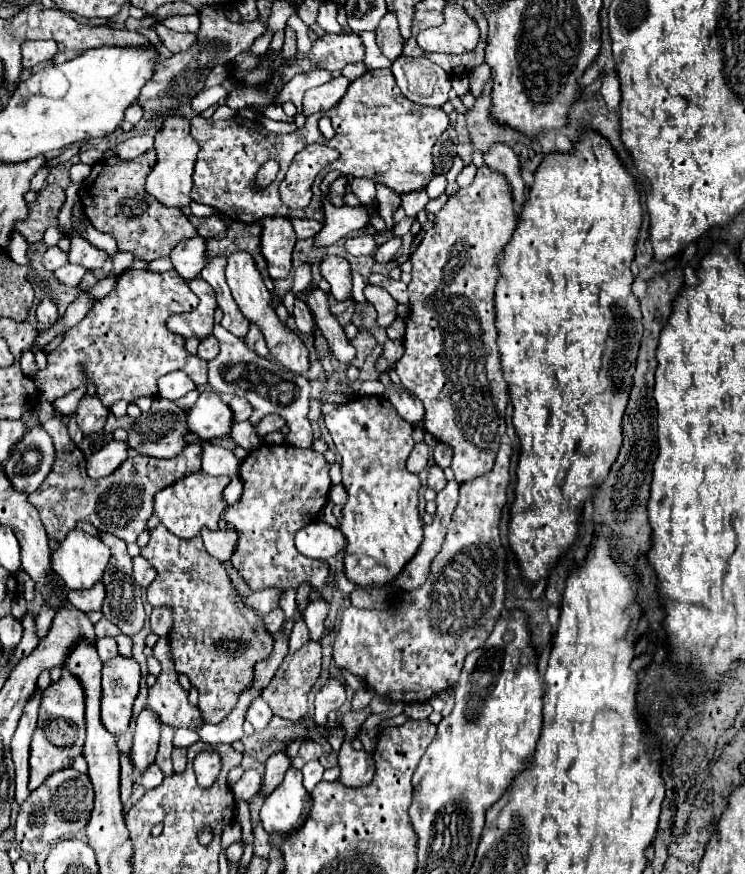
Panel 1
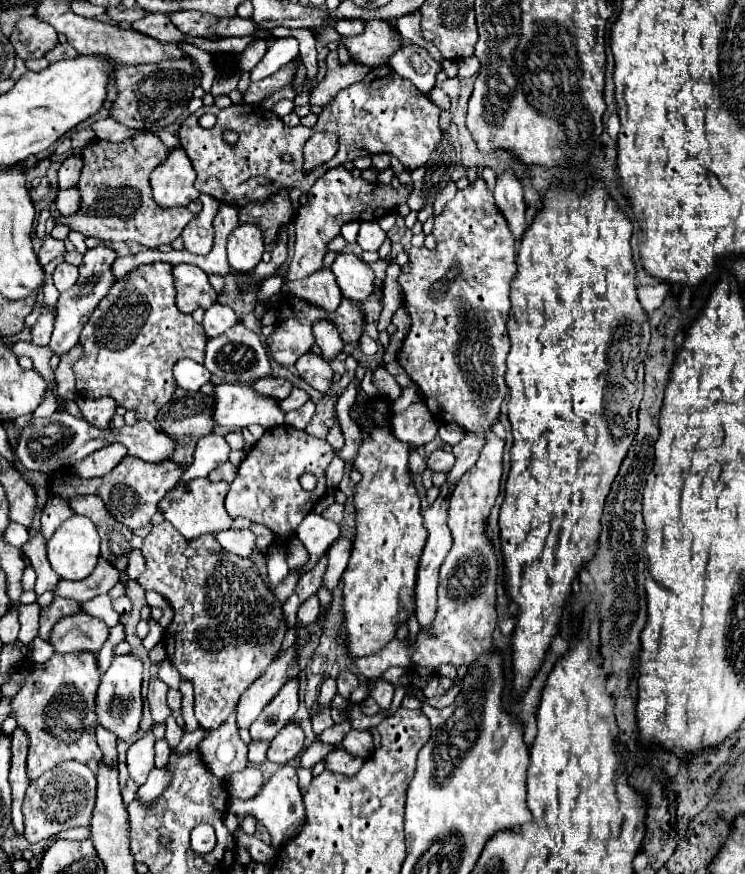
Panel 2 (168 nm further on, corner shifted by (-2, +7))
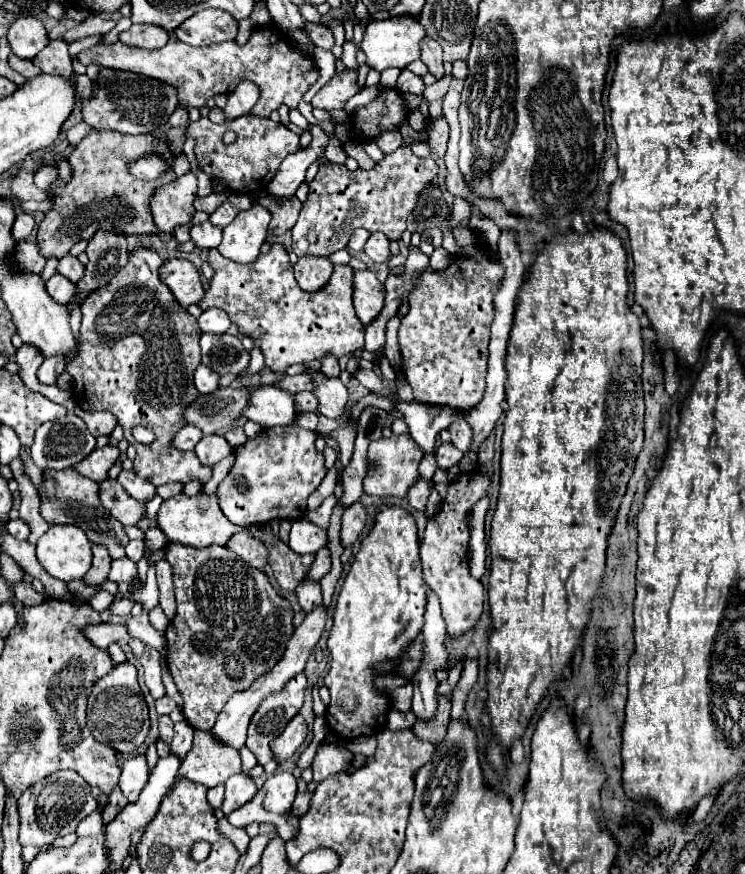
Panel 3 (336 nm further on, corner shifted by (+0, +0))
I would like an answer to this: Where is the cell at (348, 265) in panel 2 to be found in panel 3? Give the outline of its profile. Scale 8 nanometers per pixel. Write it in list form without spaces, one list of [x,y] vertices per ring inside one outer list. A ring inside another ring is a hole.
[[[369,269],[353,271],[353,303],[363,325],[371,323],[383,309],[385,289]]]

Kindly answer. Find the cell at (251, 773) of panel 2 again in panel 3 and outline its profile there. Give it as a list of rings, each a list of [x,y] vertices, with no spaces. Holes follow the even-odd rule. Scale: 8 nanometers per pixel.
[[[233,775],[233,777],[229,777],[229,781],[225,783],[223,813],[239,809],[247,801],[251,801],[251,797],[255,793],[257,793],[257,785],[253,783],[253,779],[249,779],[245,775]]]

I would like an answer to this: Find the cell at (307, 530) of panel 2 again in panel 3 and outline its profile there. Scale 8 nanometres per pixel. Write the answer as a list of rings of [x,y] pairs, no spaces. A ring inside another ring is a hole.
[[[297,519],[293,521],[293,527],[291,527],[289,547],[299,555],[317,553],[323,547],[327,547],[327,531],[313,525],[307,519]]]

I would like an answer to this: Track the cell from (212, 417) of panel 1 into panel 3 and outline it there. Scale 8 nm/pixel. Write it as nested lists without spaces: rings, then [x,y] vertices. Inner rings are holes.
[[[277,387],[251,389],[247,407],[243,409],[241,417],[253,423],[259,423],[263,429],[289,425],[295,417],[293,395],[283,393]]]

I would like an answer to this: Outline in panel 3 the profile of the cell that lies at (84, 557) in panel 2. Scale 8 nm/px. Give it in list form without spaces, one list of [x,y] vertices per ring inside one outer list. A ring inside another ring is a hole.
[[[51,525],[35,549],[39,563],[59,581],[83,579],[91,569],[91,541],[75,525]]]

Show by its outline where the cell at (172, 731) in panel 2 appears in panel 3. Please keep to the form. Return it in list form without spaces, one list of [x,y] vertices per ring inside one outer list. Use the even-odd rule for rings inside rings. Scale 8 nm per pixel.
[[[165,715],[165,717],[159,717],[159,731],[161,731],[161,739],[171,745],[171,739],[173,739],[173,721]]]

